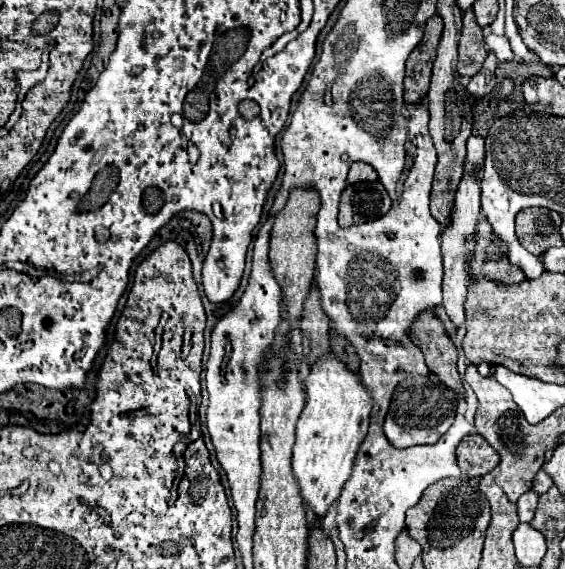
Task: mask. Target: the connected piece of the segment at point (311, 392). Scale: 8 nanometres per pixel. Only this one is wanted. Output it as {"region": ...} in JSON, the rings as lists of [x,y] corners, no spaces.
{"region":[[[331,353],[329,359],[321,359],[317,367],[311,367],[307,377],[307,405],[303,407],[299,421],[297,421],[297,441],[293,445],[293,477],[299,483],[303,503],[313,509],[317,519],[323,519],[329,507],[339,499],[345,481],[351,475],[357,449],[363,443],[369,427],[369,413],[371,413],[371,395],[361,387],[357,375],[349,373],[345,365]]]}

